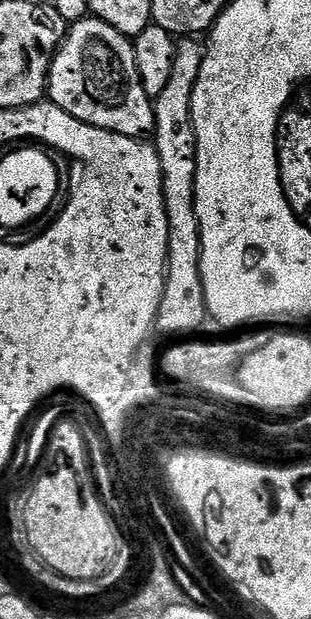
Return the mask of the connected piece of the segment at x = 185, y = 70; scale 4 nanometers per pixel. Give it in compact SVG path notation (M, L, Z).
M178 40L175 63L171 67L171 80L167 87L163 87L163 95L153 101L155 144L163 167L163 195L169 224L169 266L165 268L165 294L159 303L156 323L156 328L165 333L193 335L196 334L193 332L207 321L201 278L201 228L195 199L197 140L191 115L191 99L204 58L205 47L200 40Z

